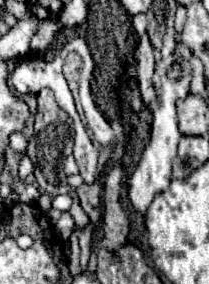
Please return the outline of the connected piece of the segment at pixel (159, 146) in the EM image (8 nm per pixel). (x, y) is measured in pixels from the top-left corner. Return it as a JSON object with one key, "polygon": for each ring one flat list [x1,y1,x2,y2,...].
{"polygon":[[183,63,181,67,181,79,179,81,159,81,157,83,157,91,161,93,161,105,159,109,153,111,153,129,151,129,151,141,143,151,143,157,137,165,137,169,133,171,133,175,127,177,127,197,133,205,133,209,141,215,145,215,145,211,149,209,151,201,155,199,155,195,163,193,169,183,171,183,171,163,173,157,177,157,177,141,181,137,179,129,177,129,177,113,175,113,175,101,177,99,185,99,189,95,189,83,191,83,191,67,189,63]]}

